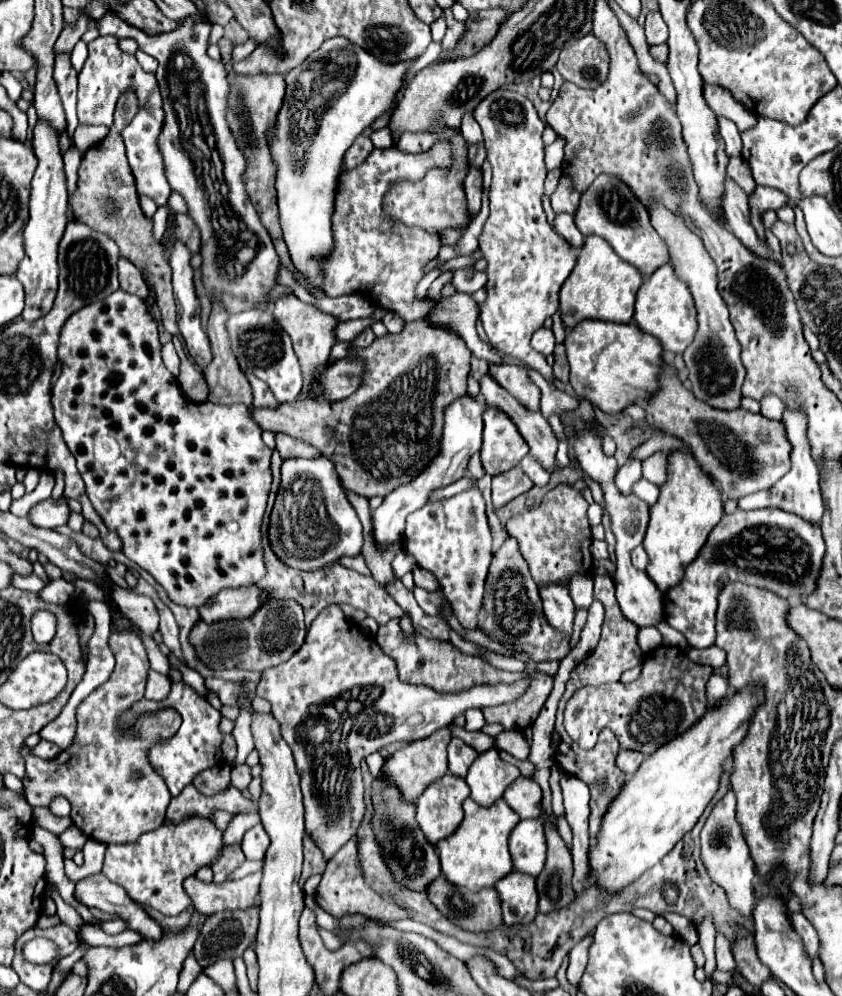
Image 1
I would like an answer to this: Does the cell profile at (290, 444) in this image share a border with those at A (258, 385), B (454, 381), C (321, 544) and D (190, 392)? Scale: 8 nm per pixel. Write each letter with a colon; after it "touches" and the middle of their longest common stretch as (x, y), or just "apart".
A: apart
B: touches (299, 439)
C: touches (302, 457)
D: apart

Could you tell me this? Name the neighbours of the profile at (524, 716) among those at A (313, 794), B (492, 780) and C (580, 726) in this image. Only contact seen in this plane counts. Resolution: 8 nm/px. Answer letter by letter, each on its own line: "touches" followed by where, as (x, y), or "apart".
A: touches (508, 701)
B: apart
C: apart

